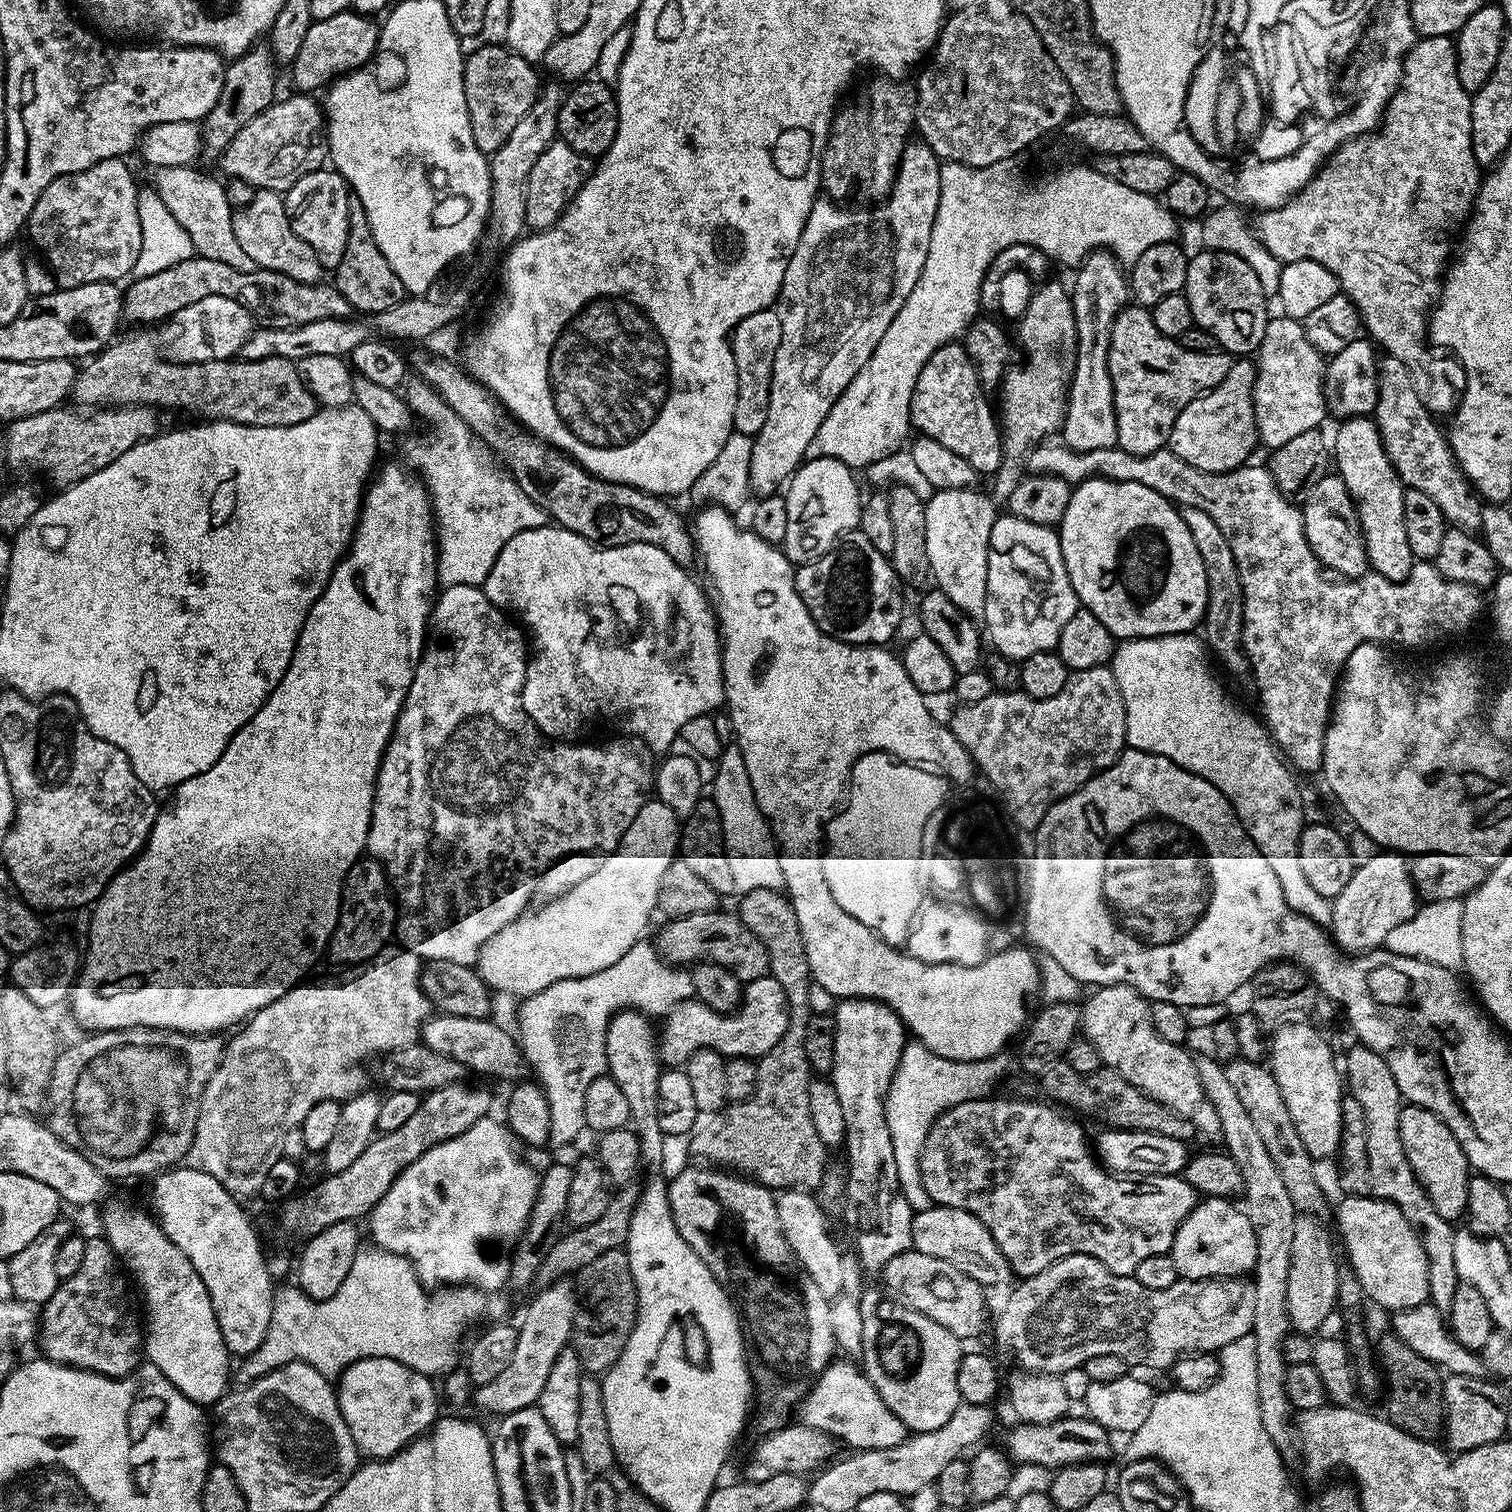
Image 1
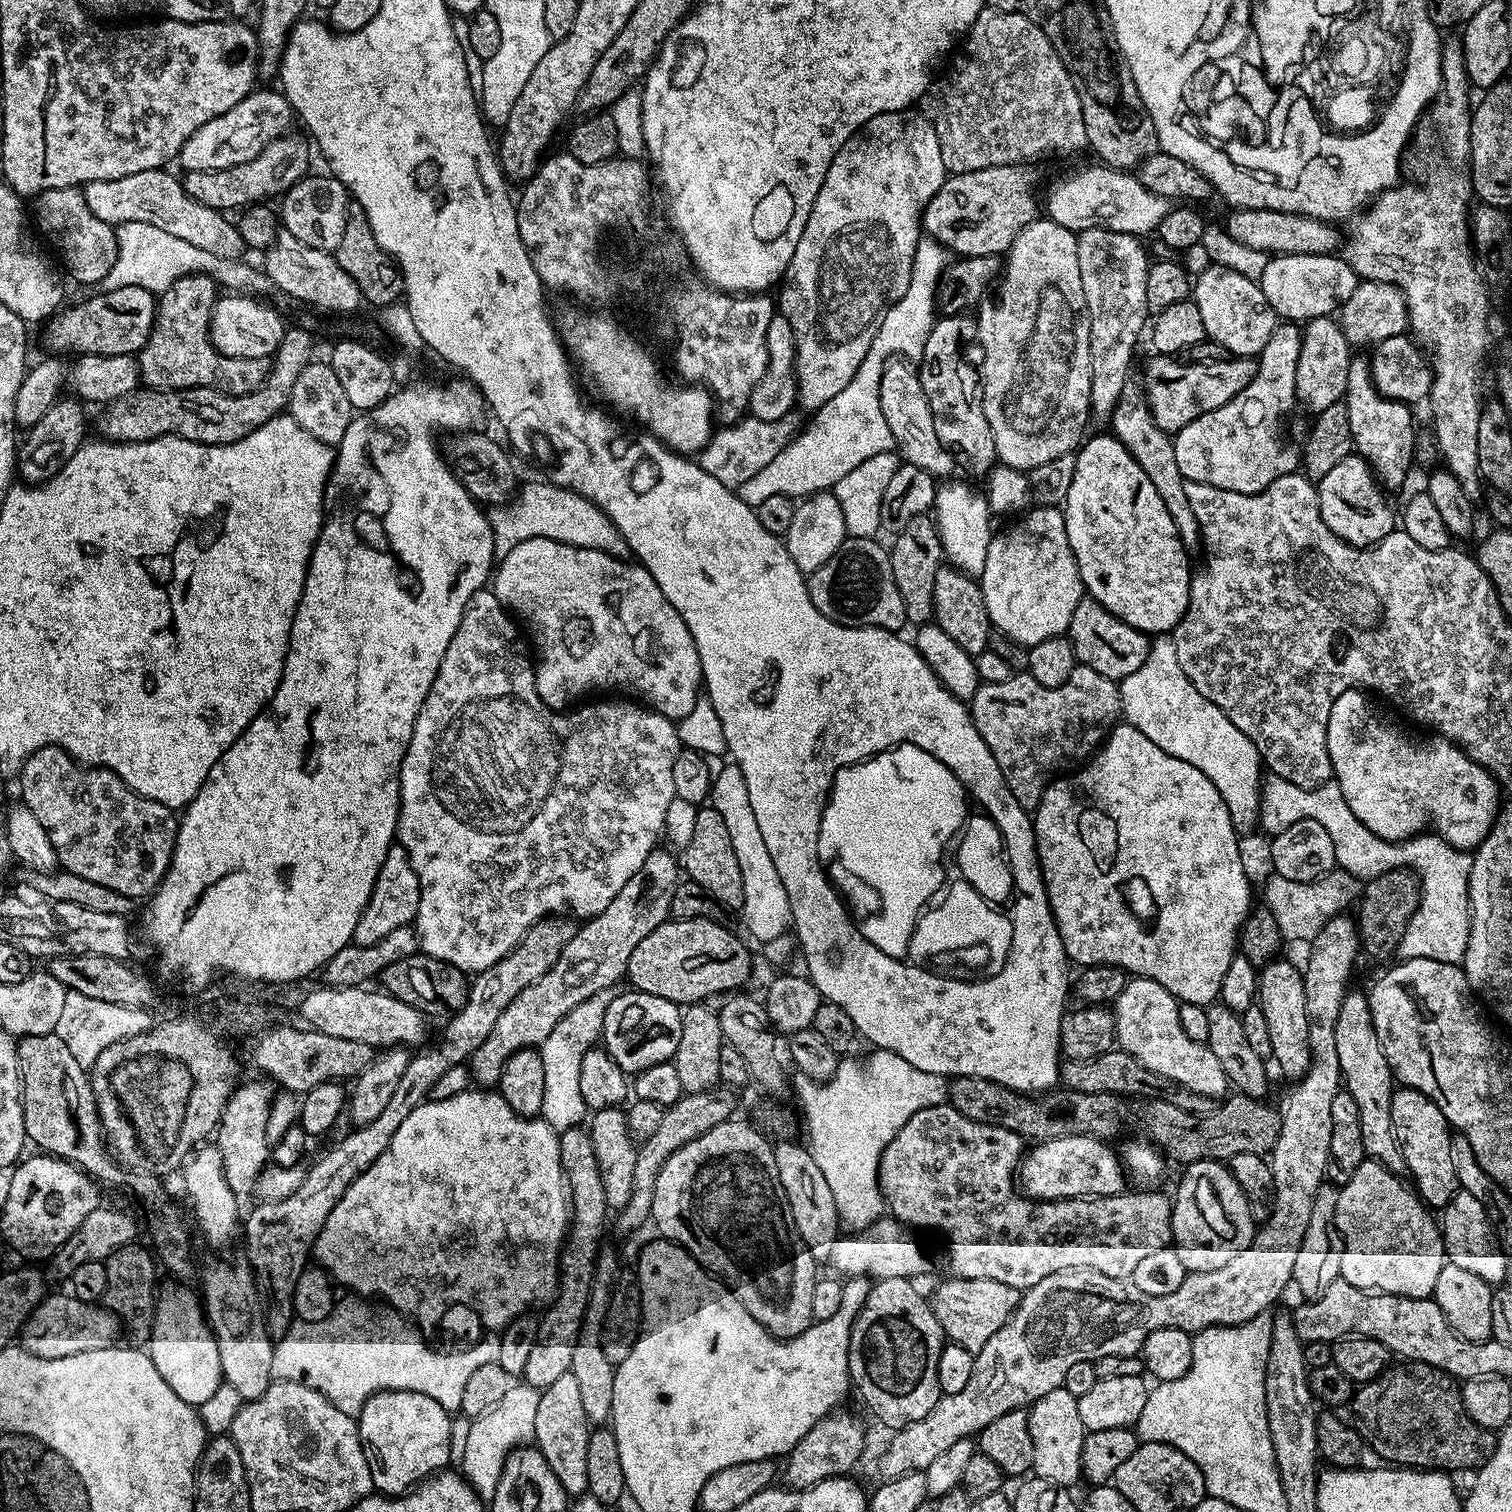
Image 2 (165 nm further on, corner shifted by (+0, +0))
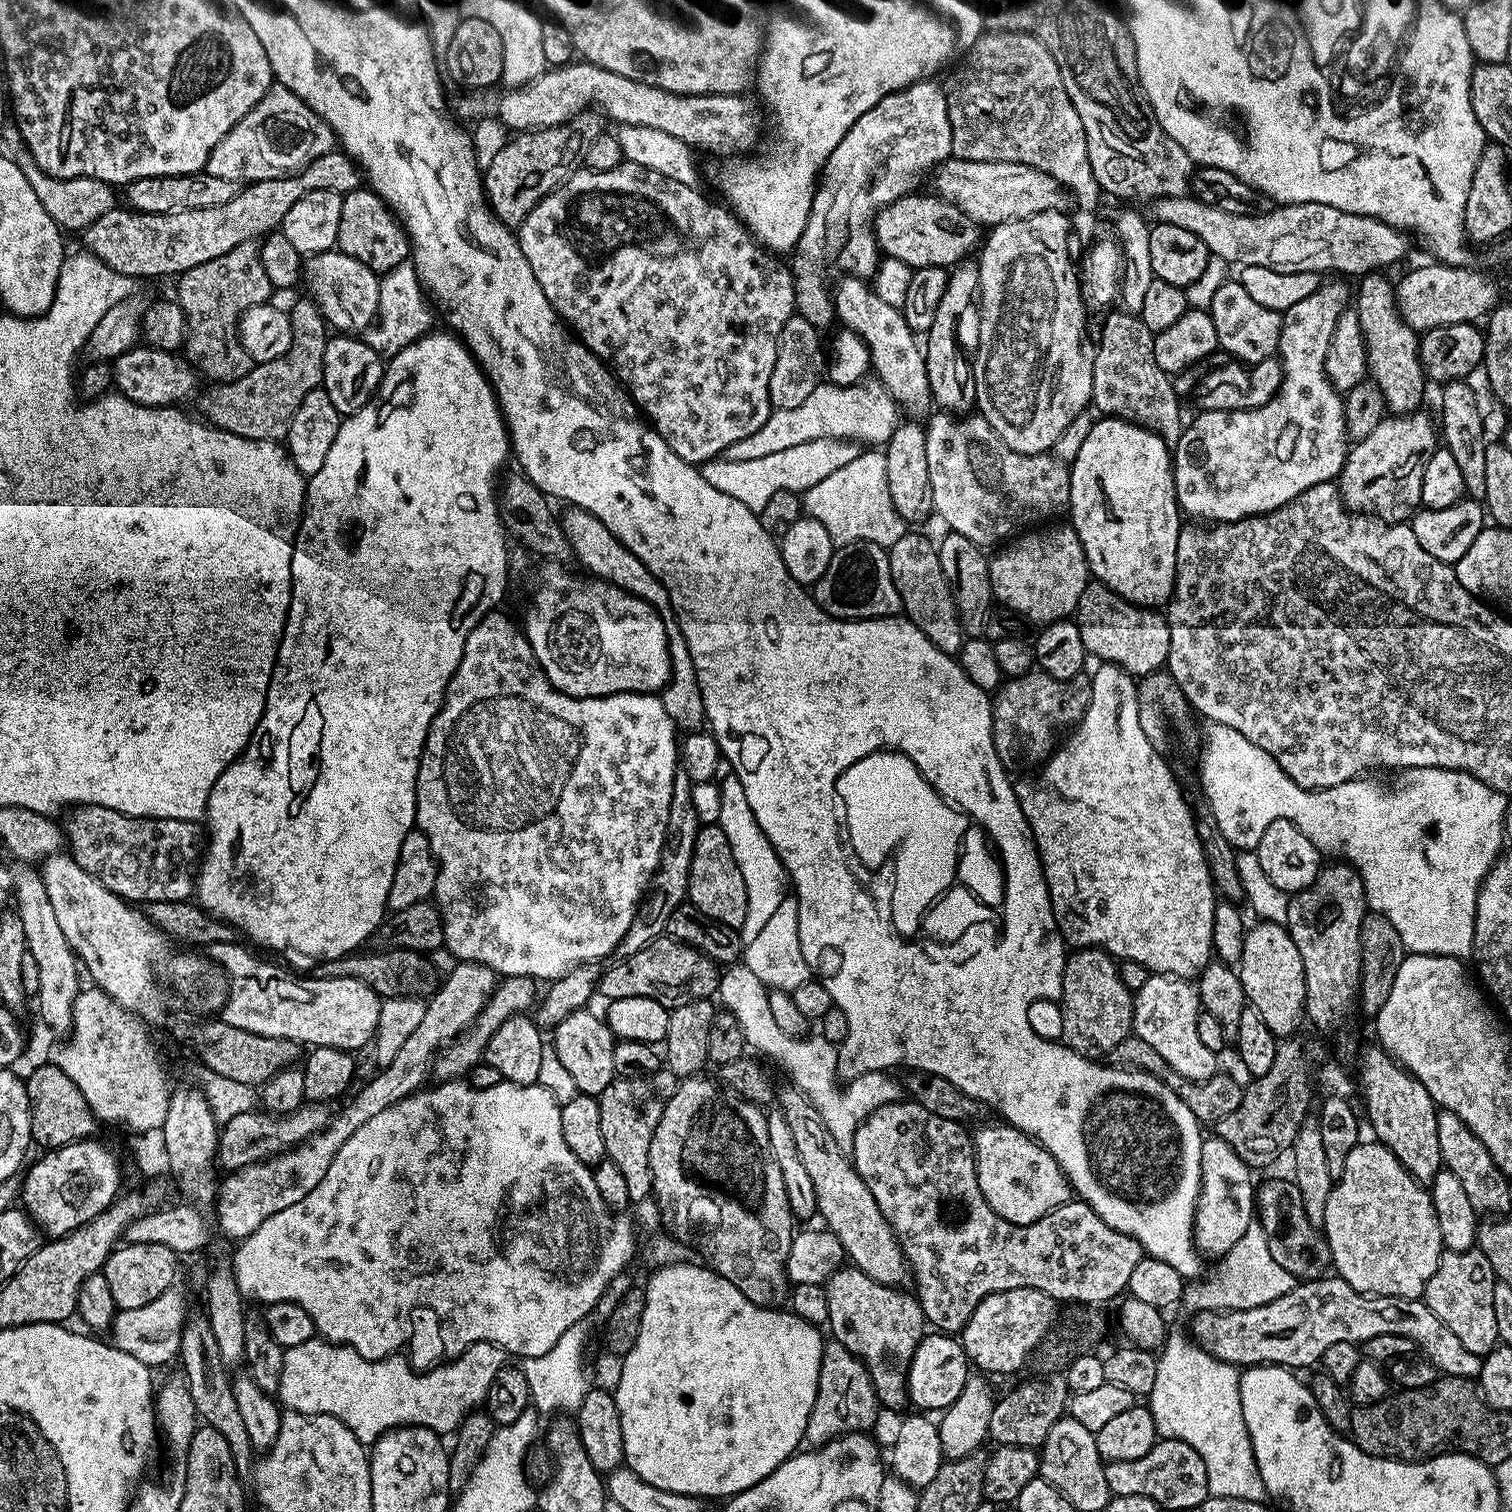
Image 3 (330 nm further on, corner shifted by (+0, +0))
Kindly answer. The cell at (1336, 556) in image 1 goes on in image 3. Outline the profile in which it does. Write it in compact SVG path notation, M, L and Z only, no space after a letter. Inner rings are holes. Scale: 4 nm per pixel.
M1424 410L1407 414L1388 414L1367 438L1347 449L1344 469L1338 477L1340 497L1349 512L1377 516L1387 524L1411 521L1421 507L1422 474L1430 454L1438 447L1438 428Z

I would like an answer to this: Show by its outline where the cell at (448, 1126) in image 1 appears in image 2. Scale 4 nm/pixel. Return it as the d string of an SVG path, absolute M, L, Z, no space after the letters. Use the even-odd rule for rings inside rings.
M657 846L652 853L642 862L638 874L618 890L614 902L606 906L601 916L585 919L577 927L574 938L558 954L558 962L538 978L506 1010L502 1010L498 1022L494 1022L494 1030L490 1030L486 1042L474 1050L470 1057L472 1064L472 1076L477 1080L479 1087L484 1090L492 1090L497 1087L502 1078L502 1066L506 1066L506 1058L510 1054L518 1054L523 1048L539 1049L550 1038L554 1026L574 1010L582 1002L586 1002L591 996L597 996L600 992L612 990L619 980L625 979L630 954L634 954L634 946L646 938L658 926L662 926L669 919L674 902L674 890L682 879L682 868L671 856L673 853L667 847Z

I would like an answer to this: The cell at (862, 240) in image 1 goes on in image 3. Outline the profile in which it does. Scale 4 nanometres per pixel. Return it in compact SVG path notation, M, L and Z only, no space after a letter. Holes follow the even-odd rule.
M920 80L909 88L884 96L878 106L870 106L870 110L866 110L866 114L862 114L862 118L858 118L858 122L850 126L850 130L846 130L846 138L838 142L834 154L830 154L818 177L810 218L798 245L799 252L801 251L800 265L794 268L798 315L806 318L806 322L810 322L818 330L824 330L828 323L833 323L834 300L830 295L830 288L824 285L824 260L832 260L839 252L844 252L844 257L840 260L841 266L848 268L844 270L861 278L875 277L882 259L872 225L876 213L890 202L909 195L927 168L935 169L951 156L950 118L947 117L944 89L932 80Z

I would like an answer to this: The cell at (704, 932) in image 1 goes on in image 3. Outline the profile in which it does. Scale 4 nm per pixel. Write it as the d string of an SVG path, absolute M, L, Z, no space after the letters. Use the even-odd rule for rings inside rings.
M667 934L615 962L617 964L610 965L605 972L603 969L598 976L599 995L601 992L608 1002L622 998L650 998L671 1010L691 1000L711 997L720 987L721 969L716 961Z

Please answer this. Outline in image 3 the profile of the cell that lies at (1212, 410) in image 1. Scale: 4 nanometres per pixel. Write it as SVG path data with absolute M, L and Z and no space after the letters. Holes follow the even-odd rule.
M1332 278L1329 282L1321 283L1310 298L1302 298L1302 302L1297 302L1295 306L1290 306L1282 314L1280 326L1280 346L1278 349L1278 359L1284 368L1284 381L1274 398L1266 402L1266 406L1257 408L1247 408L1245 412L1205 412L1201 411L1200 416L1192 420L1192 425L1185 427L1180 434L1180 440L1174 446L1174 463L1172 466L1172 477L1176 483L1176 503L1180 505L1181 513L1185 517L1193 516L1196 522L1211 522L1212 524L1229 524L1235 520L1245 520L1247 516L1261 516L1267 512L1278 510L1286 506L1298 494L1310 490L1310 486L1318 486L1335 481L1339 477L1340 471L1344 469L1344 457L1346 455L1346 433L1344 430L1344 402L1341 393L1328 381L1328 375L1324 367L1326 366L1326 350L1330 350L1330 338L1334 334L1334 326L1338 326L1338 318L1350 307L1350 288L1343 284L1345 281L1340 278Z

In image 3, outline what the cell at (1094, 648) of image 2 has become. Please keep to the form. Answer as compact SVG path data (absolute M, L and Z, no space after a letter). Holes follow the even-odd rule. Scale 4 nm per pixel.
M1089 582L1086 590L1082 590L1082 598L1078 598L1078 606L1074 613L1078 626L1078 634L1082 634L1082 646L1089 657L1097 656L1097 661L1105 664L1117 664L1134 678L1143 678L1152 672L1159 672L1167 665L1170 654L1170 626L1167 615L1154 608L1140 608L1122 598L1114 590L1099 582Z

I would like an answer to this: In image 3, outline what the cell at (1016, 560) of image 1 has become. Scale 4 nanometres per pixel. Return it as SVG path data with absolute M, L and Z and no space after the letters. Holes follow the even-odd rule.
M1071 523L1055 524L1025 531L1016 538L1021 540L1013 539L1004 546L1009 548L1001 547L1001 552L988 561L995 603L1009 613L1017 612L1033 620L1036 626L1071 617L1078 606L1078 598L1082 598L1082 590L1086 590L1090 582L1086 554L1078 534Z

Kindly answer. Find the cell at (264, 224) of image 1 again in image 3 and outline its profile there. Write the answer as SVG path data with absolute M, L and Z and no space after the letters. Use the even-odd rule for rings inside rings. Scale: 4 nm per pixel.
M339 250L318 252L307 257L302 276L306 284L308 280L309 286L312 287L311 295L320 307L325 321L337 333L360 334L375 321L380 276L374 270L370 270L370 266L362 266L358 258L350 258Z

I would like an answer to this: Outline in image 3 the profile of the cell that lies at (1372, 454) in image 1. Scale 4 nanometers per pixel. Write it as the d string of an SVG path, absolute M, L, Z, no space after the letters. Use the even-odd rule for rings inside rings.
M1383 271L1369 272L1366 276L1359 277L1357 288L1354 288L1354 307L1358 314L1358 322L1362 326L1364 345L1368 355L1368 370L1370 378L1382 390L1384 407L1392 414L1407 414L1415 412L1421 407L1424 400L1424 384L1426 377L1424 367L1420 365L1420 336L1416 329L1409 326L1402 318L1396 305L1396 290L1393 281L1387 280Z

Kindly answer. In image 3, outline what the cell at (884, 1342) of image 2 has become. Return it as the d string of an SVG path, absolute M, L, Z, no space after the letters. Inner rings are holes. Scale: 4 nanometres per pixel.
M842 1266L824 1284L826 1303L830 1306L830 1318L827 1327L832 1328L831 1339L846 1346L861 1360L874 1382L876 1397L885 1409L900 1408L909 1403L908 1399L908 1367L912 1361L914 1350L926 1335L924 1311L919 1300L911 1291L900 1292L899 1287L891 1284L874 1282L862 1270L851 1266Z

